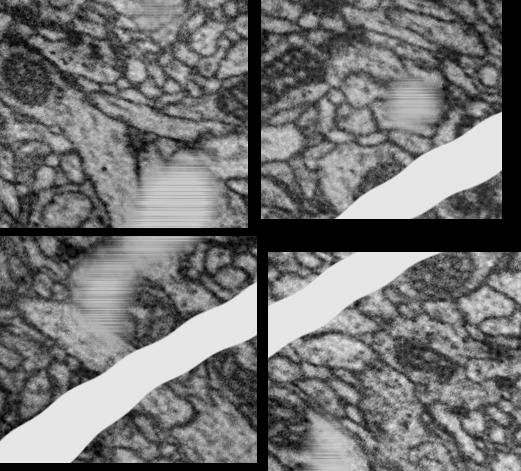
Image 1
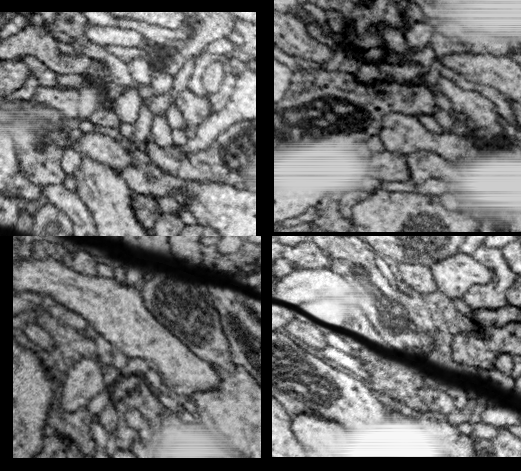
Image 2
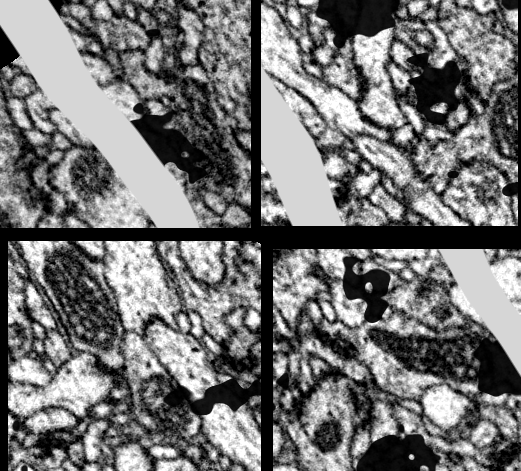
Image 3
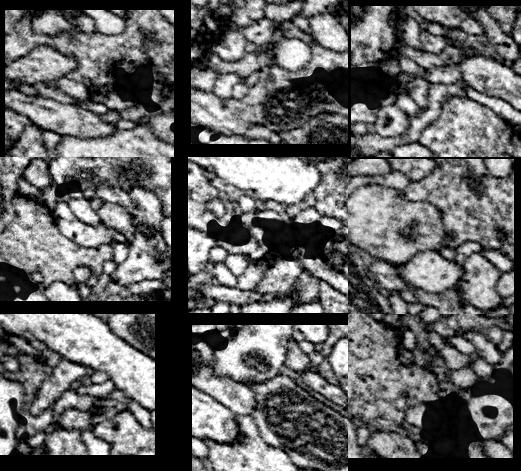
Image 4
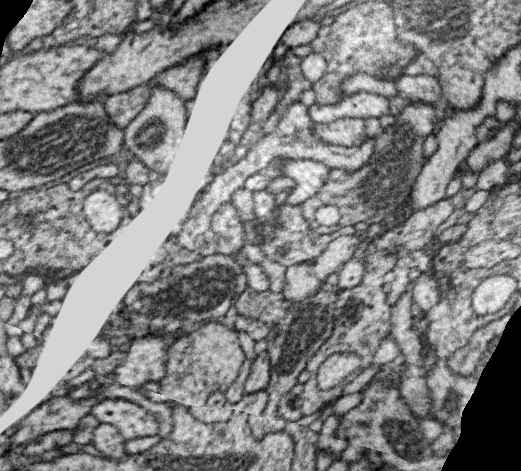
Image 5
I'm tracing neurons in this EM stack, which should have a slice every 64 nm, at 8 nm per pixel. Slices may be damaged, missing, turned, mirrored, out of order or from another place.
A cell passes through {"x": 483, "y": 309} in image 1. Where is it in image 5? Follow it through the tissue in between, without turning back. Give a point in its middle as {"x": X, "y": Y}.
{"x": 145, "y": 363}

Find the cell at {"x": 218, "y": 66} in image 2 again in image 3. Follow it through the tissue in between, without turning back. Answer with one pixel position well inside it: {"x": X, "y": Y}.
{"x": 485, "y": 433}

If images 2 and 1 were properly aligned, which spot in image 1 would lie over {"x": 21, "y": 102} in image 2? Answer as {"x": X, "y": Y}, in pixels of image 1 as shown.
{"x": 8, "y": 56}

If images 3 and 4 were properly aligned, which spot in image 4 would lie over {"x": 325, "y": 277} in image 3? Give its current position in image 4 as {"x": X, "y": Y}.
{"x": 429, "y": 141}

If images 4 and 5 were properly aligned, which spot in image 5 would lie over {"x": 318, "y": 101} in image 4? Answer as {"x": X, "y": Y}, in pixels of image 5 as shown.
{"x": 335, "y": 338}

